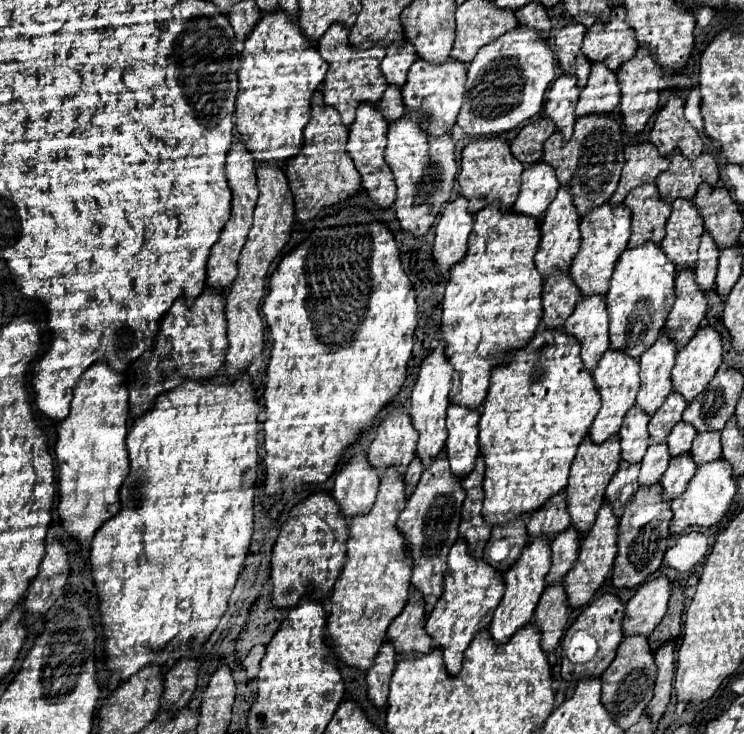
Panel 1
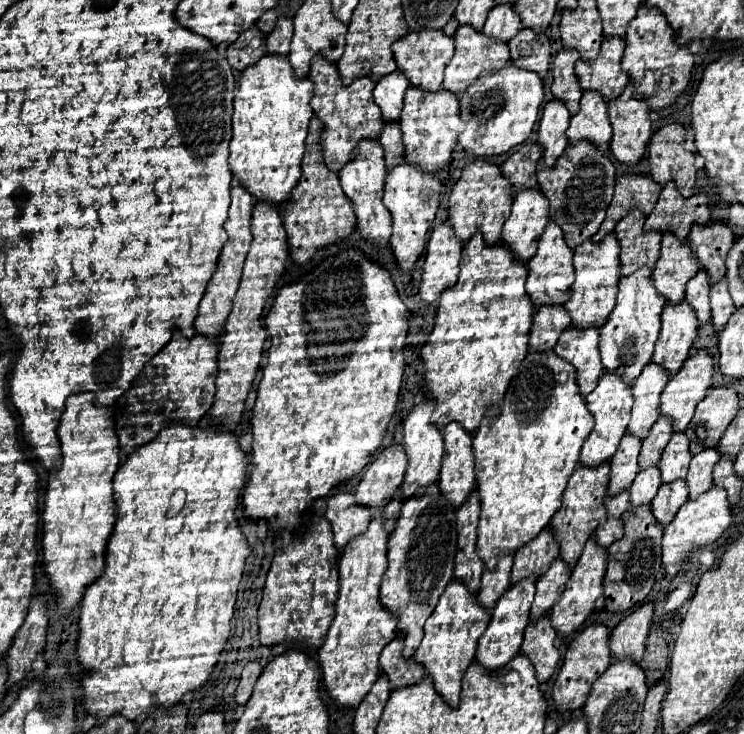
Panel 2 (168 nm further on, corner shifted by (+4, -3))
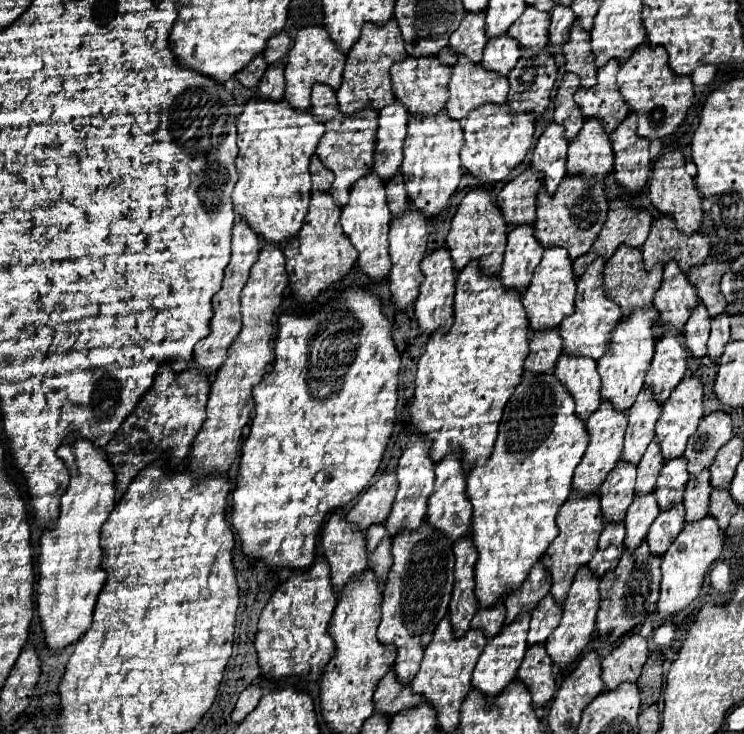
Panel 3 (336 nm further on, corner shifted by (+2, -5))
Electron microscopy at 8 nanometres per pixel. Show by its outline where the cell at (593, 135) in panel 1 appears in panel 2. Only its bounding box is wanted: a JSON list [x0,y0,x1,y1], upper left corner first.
[538,143,616,249]

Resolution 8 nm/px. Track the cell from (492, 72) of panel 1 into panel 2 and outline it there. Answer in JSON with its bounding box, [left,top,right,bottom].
[458,63,542,157]

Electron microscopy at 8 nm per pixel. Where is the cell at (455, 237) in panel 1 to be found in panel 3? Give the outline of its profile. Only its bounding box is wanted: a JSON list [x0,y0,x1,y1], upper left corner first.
[414,247,458,333]

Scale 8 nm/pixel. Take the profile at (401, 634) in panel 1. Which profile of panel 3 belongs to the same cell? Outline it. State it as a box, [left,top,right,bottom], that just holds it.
[374,669,424,715]

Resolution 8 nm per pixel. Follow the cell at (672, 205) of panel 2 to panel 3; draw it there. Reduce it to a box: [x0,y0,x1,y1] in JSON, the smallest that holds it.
[642,215,710,271]

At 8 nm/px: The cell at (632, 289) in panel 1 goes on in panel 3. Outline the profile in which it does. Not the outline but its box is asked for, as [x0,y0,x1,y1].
[598,309,658,411]

